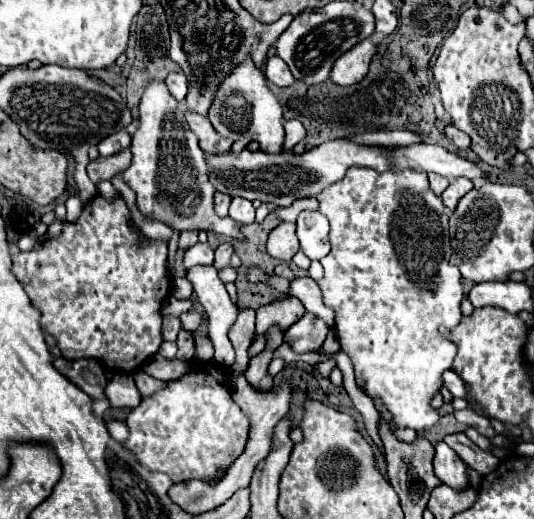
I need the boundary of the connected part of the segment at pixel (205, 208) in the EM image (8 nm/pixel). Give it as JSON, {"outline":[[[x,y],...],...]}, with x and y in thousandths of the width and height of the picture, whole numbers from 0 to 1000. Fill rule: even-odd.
{"outline":[[[281,154],[262,189],[262,239],[247,262],[243,289],[247,289],[247,316],[232,328],[232,347],[255,370],[255,397],[270,416],[307,428],[330,443],[397,443],[449,466],[457,462],[457,451],[449,447],[446,432],[434,420],[412,420],[401,408],[401,358],[393,358],[386,335],[382,293],[375,289],[371,266],[356,250],[345,227],[345,204],[333,193],[326,193],[307,154]]]}

